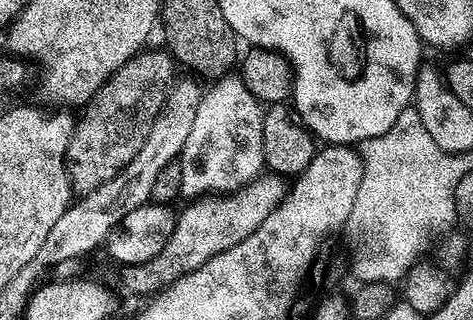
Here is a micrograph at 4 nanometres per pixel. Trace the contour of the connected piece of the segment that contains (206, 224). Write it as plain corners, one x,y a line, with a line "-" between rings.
262,172
238,190
220,196
201,196
190,201
193,203
178,213
175,232
171,232
171,240
167,240
163,252
138,266
124,267
120,271
122,284
133,294
152,296
187,272
207,264
207,260
219,256
219,252
235,248
235,244
247,240
247,236
251,236
251,232
255,232
255,228
259,228
259,224
263,224
263,220
267,220
275,208
279,208
287,193
285,182
286,179
280,174

